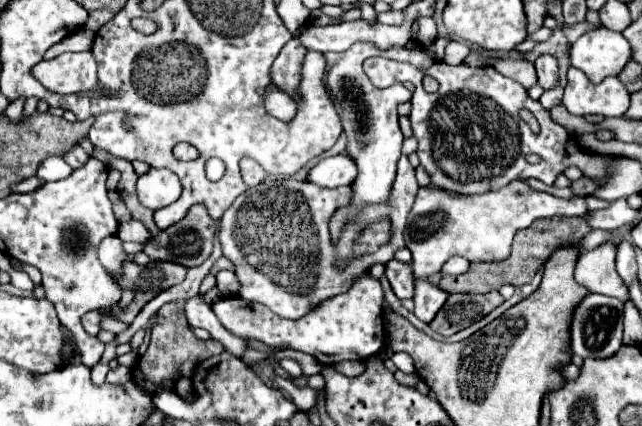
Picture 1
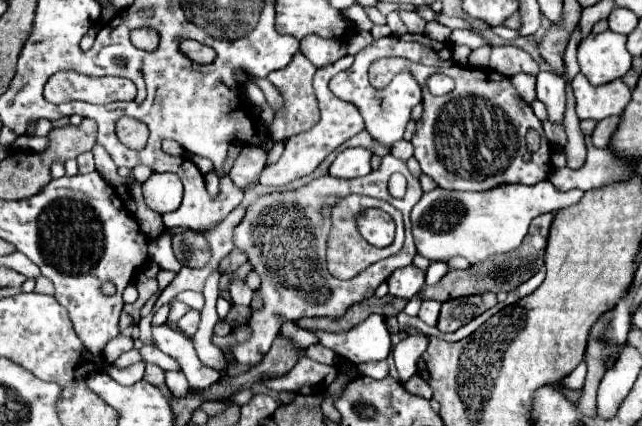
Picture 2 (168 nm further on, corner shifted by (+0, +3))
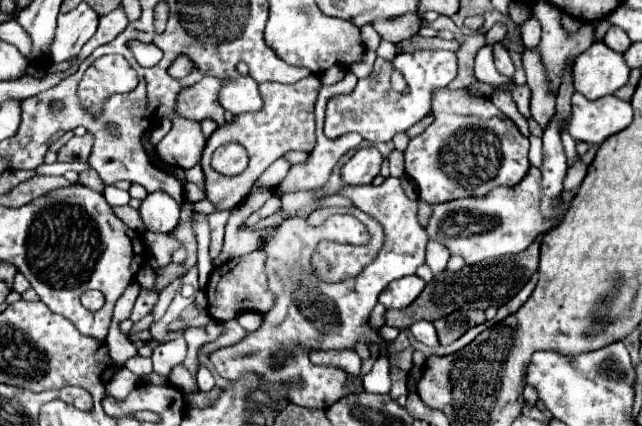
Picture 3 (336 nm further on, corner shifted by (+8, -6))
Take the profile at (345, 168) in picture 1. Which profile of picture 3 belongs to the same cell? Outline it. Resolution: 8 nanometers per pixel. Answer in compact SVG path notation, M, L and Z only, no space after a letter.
M376 147L358 149L350 161L340 169L340 177L346 185L366 185L380 173L382 155Z

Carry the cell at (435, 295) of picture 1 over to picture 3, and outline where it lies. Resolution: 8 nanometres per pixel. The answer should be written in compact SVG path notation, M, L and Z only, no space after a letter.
M416 321L414 325L410 325L410 331L412 331L412 335L420 341L420 343L424 343L424 345L438 345L438 337L436 337L436 329L434 329L434 325L430 323L430 321Z

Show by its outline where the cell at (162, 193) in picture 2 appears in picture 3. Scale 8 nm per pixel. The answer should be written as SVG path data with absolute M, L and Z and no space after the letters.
M164 191L148 193L148 197L140 205L140 215L148 231L152 233L168 233L176 227L180 205Z

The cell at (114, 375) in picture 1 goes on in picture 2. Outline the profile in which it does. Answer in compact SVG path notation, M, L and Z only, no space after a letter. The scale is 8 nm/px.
M134 348L134 350L130 350L130 352L124 352L124 354L116 360L116 366L126 368L126 366L136 364L136 362L142 362L142 356L140 356L140 352Z

